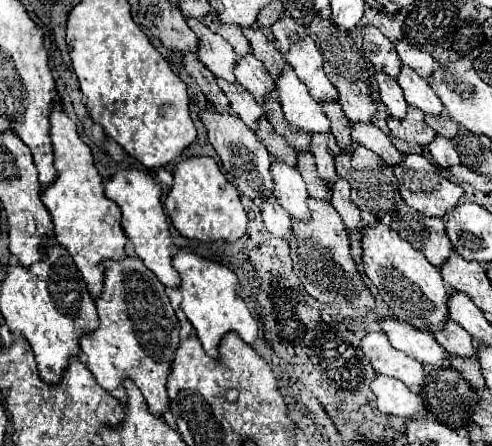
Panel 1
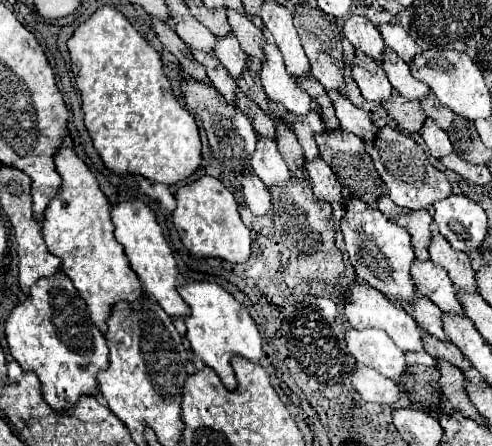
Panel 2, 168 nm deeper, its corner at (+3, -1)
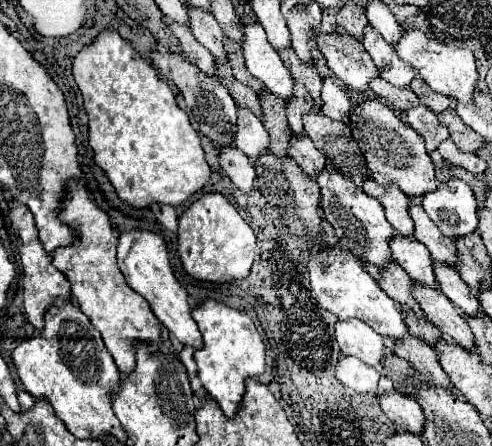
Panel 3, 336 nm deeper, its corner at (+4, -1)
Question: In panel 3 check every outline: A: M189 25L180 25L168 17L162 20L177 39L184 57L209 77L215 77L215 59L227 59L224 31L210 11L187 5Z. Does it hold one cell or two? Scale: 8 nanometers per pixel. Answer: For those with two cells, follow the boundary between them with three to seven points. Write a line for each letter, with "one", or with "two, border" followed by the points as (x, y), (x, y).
A: two, border (189, 25), (191, 33), (214, 59)

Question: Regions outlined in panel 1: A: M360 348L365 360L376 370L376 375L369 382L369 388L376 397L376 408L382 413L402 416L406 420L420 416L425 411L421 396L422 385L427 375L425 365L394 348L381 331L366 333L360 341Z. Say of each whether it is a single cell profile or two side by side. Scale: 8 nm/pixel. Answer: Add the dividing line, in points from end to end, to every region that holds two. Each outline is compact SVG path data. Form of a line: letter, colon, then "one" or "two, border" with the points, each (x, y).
A: two, border (376, 374), (394, 376), (412, 391), (420, 394)

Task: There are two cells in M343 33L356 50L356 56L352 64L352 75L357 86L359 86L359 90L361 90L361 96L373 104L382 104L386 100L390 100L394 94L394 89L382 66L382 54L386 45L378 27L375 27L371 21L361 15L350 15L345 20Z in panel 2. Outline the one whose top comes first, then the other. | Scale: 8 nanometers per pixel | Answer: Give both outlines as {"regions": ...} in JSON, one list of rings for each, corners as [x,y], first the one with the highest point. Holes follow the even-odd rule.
{"regions":[[[[350,15],[345,20],[343,33],[353,44],[356,52],[361,52],[376,62],[382,63],[385,42],[378,27],[361,15]]],[[[356,52],[352,64],[353,78],[361,90],[361,96],[373,104],[382,104],[394,94],[382,63]]]]}

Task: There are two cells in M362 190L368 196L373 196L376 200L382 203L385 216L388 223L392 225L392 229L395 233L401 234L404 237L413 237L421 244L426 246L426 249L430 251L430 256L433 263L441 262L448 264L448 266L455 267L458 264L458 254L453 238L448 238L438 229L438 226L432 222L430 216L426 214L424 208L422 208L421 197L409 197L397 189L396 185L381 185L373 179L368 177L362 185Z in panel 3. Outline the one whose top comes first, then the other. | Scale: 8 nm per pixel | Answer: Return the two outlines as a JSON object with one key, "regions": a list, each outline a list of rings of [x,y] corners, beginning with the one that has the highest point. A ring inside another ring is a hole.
{"regions":[[[[373,177],[367,178],[362,190],[382,203],[388,223],[392,225],[395,233],[404,237],[413,237],[414,223],[408,212],[409,196],[397,189],[396,185],[378,184]]],[[[409,197],[408,212],[414,223],[413,238],[426,246],[433,263],[455,267],[459,260],[454,239],[444,235],[432,222],[422,208],[421,197]]]]}

